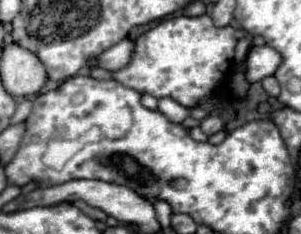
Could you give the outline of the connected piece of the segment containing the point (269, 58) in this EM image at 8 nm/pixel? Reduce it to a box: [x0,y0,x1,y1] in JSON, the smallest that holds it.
[246,46,282,82]

